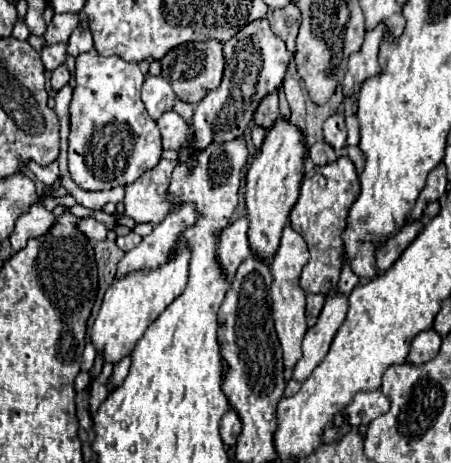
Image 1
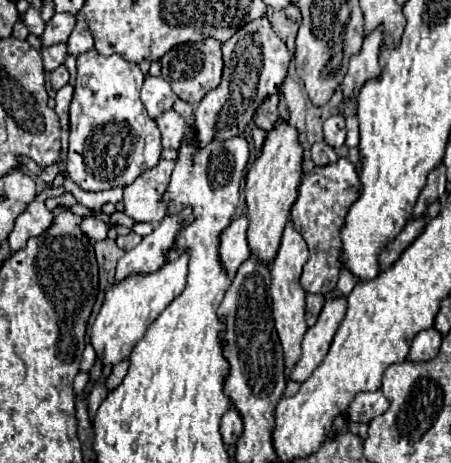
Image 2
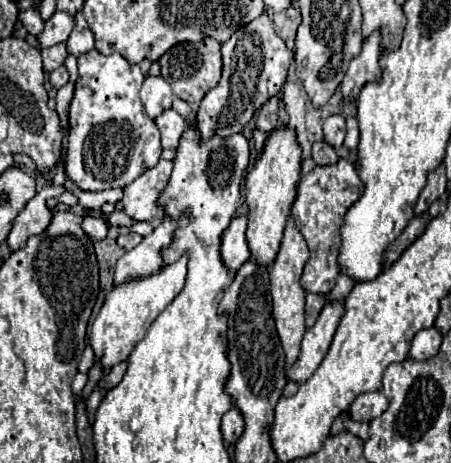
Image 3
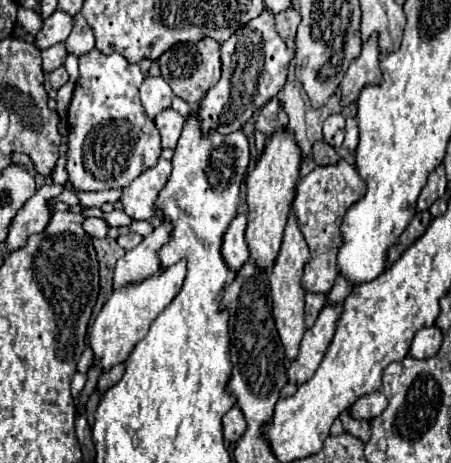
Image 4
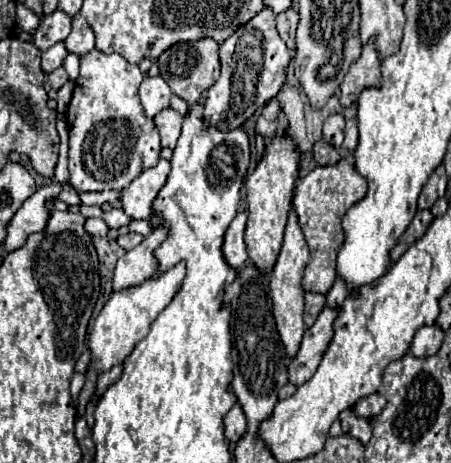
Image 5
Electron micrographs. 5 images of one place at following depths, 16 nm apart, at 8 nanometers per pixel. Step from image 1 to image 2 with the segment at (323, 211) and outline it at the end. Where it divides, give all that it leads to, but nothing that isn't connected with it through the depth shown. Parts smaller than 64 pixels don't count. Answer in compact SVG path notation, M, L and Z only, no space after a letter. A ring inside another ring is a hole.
M340 158L328 166L314 166L308 174L302 176L298 186L298 198L292 206L292 220L296 230L302 232L308 248L310 260L304 266L300 284L306 292L316 292L328 296L338 280L340 274L340 228L344 224L344 216L348 208L360 198L360 178L354 164L348 158Z

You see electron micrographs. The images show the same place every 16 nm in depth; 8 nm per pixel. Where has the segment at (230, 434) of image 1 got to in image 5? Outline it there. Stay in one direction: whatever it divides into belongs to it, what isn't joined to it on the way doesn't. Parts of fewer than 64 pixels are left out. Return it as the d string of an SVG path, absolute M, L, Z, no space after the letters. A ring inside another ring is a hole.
M234 404L230 408L230 412L224 418L224 426L226 426L226 438L230 442L238 442L246 434L246 416L244 416L240 404Z

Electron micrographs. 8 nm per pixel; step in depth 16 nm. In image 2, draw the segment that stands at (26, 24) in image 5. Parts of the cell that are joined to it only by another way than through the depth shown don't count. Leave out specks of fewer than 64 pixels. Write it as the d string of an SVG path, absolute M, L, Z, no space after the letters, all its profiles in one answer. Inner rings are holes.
M28 10L26 14L24 14L24 24L26 24L26 28L28 28L28 32L30 34L34 34L34 36L40 36L42 32L44 32L44 20L42 20L42 16L40 16L40 10Z

